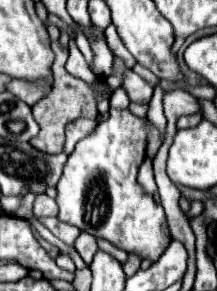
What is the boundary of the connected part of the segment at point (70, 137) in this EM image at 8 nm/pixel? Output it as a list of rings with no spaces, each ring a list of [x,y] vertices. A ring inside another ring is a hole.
[[[76,118],[74,122],[68,124],[66,128],[66,148],[64,152],[70,154],[76,146],[76,142],[80,142],[84,136],[88,136],[94,128],[96,128],[98,120],[90,120],[90,118]]]

